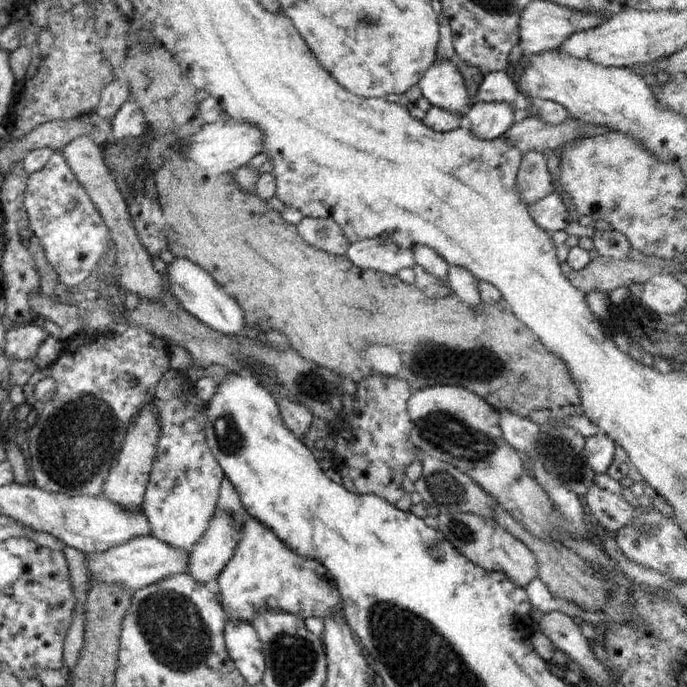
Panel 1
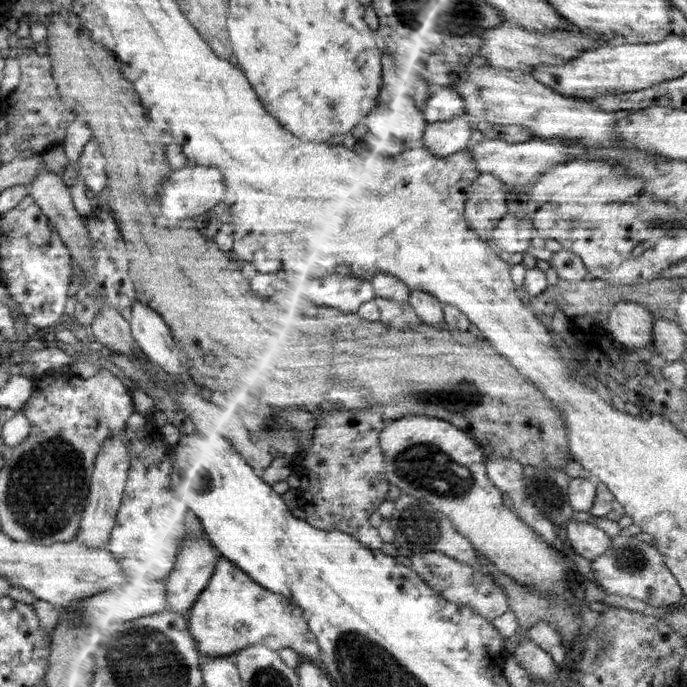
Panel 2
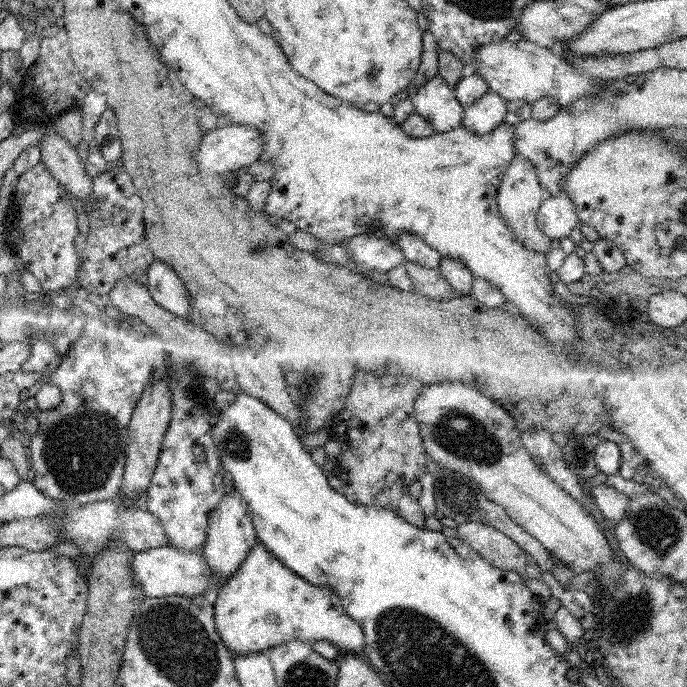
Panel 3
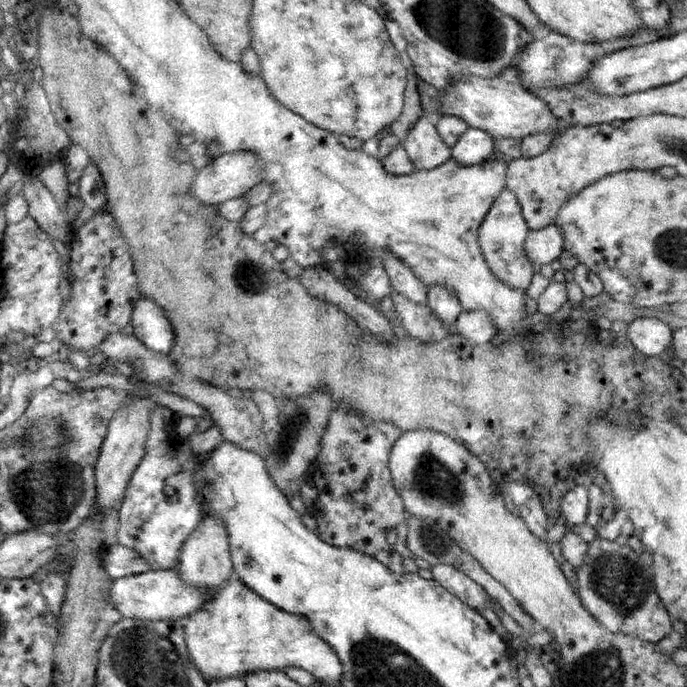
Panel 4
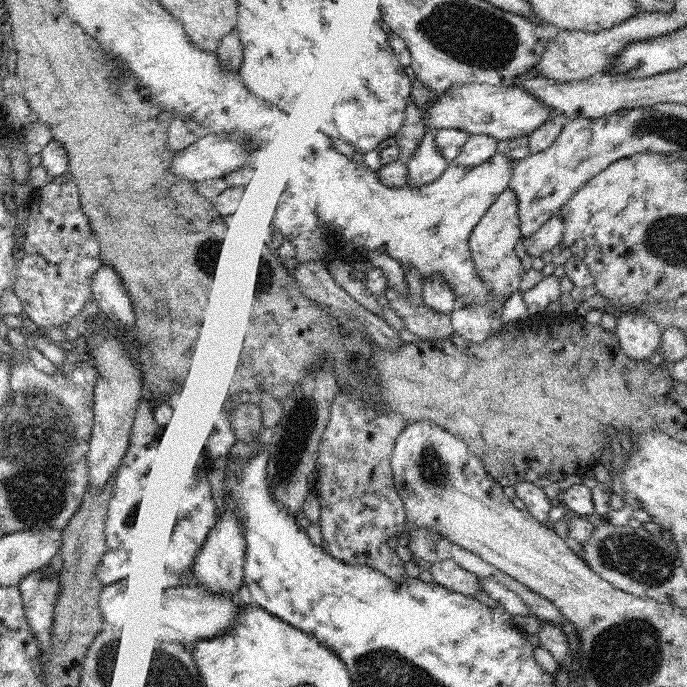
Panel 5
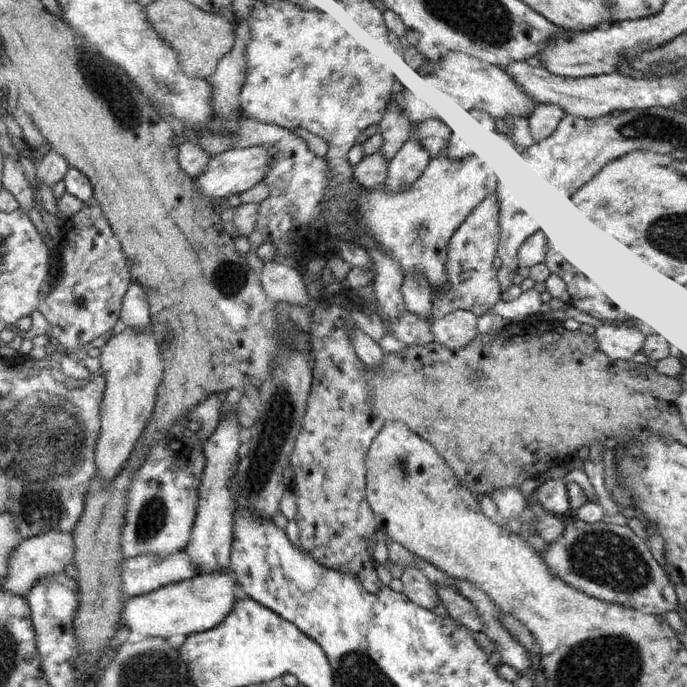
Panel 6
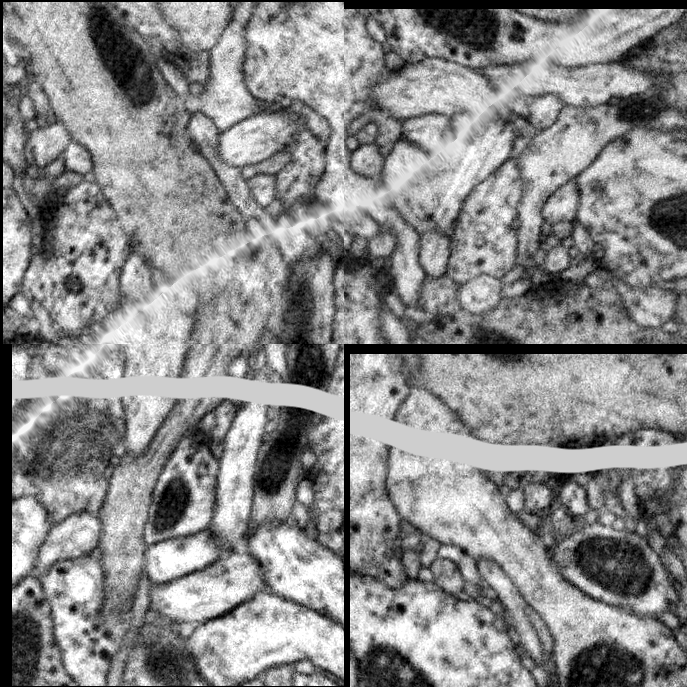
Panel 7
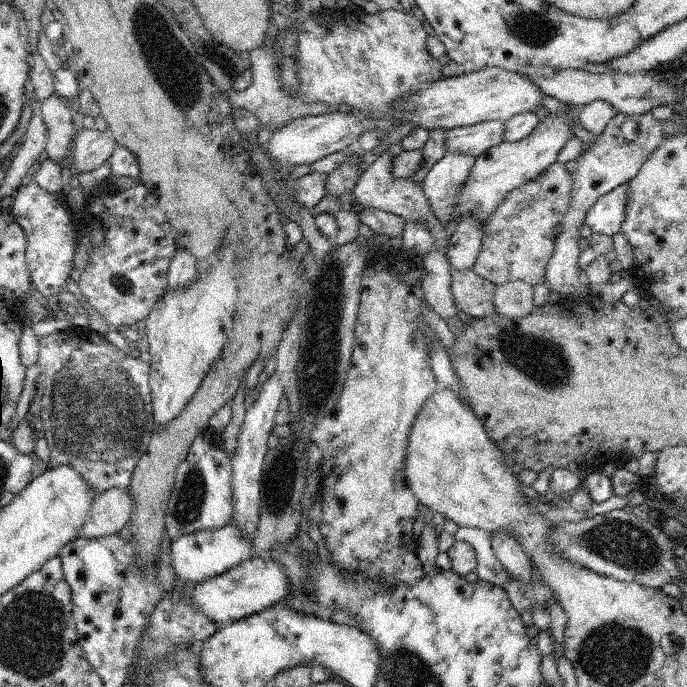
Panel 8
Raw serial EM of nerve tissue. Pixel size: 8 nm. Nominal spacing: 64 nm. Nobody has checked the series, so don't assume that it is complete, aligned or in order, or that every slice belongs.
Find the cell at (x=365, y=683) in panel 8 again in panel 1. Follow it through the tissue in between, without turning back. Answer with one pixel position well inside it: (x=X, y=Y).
(x=266, y=575)

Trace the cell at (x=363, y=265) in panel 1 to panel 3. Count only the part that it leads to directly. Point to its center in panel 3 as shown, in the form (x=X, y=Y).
(x=380, y=256)

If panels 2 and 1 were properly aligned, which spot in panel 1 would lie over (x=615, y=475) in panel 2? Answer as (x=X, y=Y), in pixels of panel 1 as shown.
(x=631, y=434)

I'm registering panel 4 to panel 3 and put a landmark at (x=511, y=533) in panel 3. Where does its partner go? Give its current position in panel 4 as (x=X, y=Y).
(x=482, y=580)

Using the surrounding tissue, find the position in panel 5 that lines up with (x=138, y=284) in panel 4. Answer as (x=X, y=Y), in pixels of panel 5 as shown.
(x=98, y=256)

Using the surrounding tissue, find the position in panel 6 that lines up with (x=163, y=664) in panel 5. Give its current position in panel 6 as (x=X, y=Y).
(x=154, y=659)

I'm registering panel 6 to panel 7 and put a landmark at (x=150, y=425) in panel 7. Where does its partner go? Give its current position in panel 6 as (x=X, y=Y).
(x=128, y=434)

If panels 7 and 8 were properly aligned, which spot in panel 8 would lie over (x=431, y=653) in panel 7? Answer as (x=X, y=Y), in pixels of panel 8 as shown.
(x=441, y=639)

